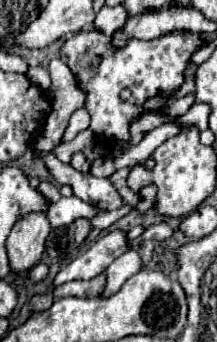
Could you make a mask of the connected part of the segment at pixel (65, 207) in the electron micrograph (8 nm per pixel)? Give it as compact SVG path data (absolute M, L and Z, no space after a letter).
M72 195L72 197L62 197L56 203L50 203L48 221L50 221L52 227L62 227L62 225L74 223L80 217L92 219L98 213L100 213L100 209L96 205L90 205L82 199L78 199L76 195Z

